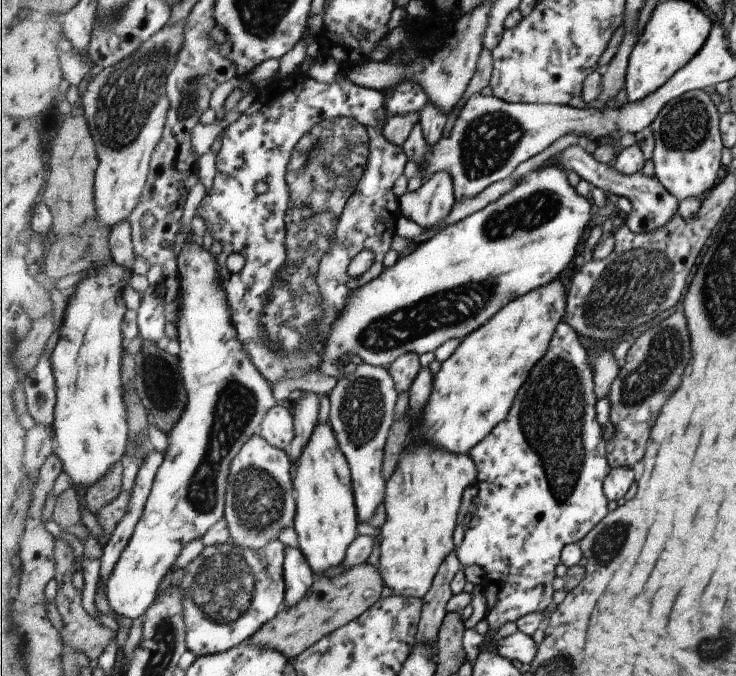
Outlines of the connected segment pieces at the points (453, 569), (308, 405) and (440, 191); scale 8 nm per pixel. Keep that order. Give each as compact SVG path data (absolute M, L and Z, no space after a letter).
M457 548L446 558L446 562L442 564L434 578L434 586L422 598L424 607L418 626L416 644L426 641L438 646L440 628L448 613L446 606L453 596L451 583L463 566L456 555L456 550Z
M303 392L293 407L294 429L296 432L293 442L289 446L293 466L300 459L305 445L309 442L315 427L319 422L319 396L315 392Z
M437 171L416 191L400 197L399 211L421 228L431 231L431 228L437 228L447 218L457 202L452 174Z

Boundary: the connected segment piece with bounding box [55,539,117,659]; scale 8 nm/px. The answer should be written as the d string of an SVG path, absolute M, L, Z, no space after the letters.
M63 539L56 540L56 564L57 564L57 576L55 580L59 583L59 592L56 598L56 608L61 614L63 620L63 640L66 649L77 649L78 651L86 652L91 659L99 658L105 648L117 638L115 631L111 630L107 626L104 626L99 622L98 619L93 618L87 610L85 610L84 602L82 598L84 597L83 590L79 592L73 584L73 574L75 574L76 569L73 565L75 562L75 552L71 545L67 544Z

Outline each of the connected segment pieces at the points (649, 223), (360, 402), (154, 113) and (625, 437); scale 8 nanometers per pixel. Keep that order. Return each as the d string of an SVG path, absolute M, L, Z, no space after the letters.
M582 143L565 148L549 161L563 166L568 172L574 171L591 187L601 188L603 191L626 197L632 204L632 209L626 216L626 225L633 232L653 232L667 225L678 213L680 200L668 188L665 188L665 185L655 175L650 177L641 172L632 175L623 174L615 166L599 162L595 155L585 152Z
M365 362L357 365L354 372L342 376L329 393L329 422L349 461L355 502L358 504L358 515L363 522L369 522L375 516L375 510L386 498L387 481L382 475L382 466L385 462L390 430L395 422L397 394L398 388L390 369Z
M187 19L167 23L133 55L103 69L83 94L82 111L94 134L100 160L94 192L97 218L110 230L130 218L146 188L154 150L166 131L170 111L168 78L183 50L187 23Z
M683 312L673 314L665 322L647 330L636 339L626 362L613 382L610 395L610 417L616 428L615 436L608 442L608 456L612 468L635 466L647 452L651 428L657 422L659 410L679 390L683 372L691 360L691 336Z

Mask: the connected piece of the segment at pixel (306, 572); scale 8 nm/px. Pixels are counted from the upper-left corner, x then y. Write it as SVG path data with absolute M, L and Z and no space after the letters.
M298 547L286 550L284 562L286 595L284 606L295 606L313 588L317 577L303 551Z

